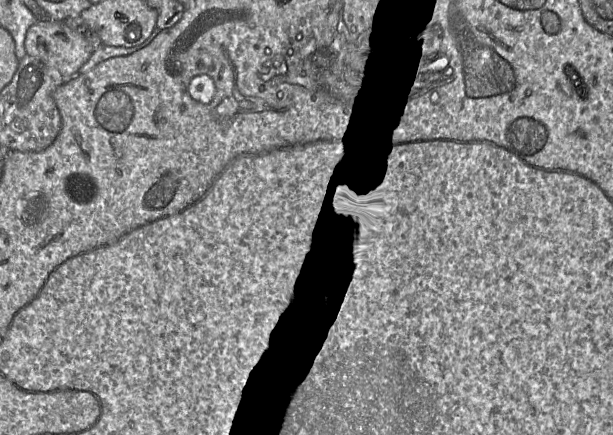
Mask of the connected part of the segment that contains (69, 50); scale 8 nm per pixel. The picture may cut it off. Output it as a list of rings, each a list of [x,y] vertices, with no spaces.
[[[39,20],[30,26],[26,33],[25,51],[27,55],[39,59],[53,69],[62,79],[67,79],[78,74],[94,50],[82,34],[71,30],[63,22]]]

